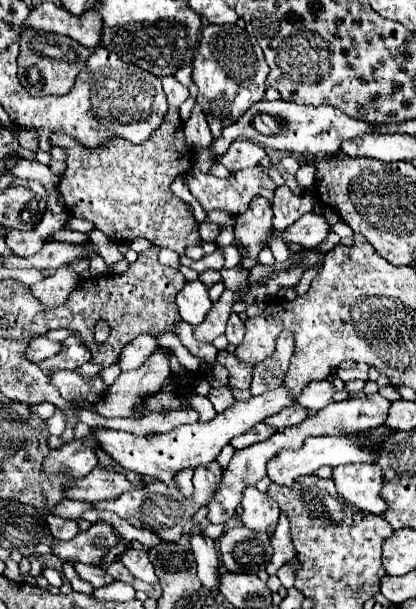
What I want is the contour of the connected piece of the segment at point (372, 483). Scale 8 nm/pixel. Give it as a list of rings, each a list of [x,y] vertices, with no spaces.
[[[347,464],[333,470],[333,480],[339,494],[359,510],[385,514],[389,504],[383,500],[381,490],[385,476],[377,464]]]

